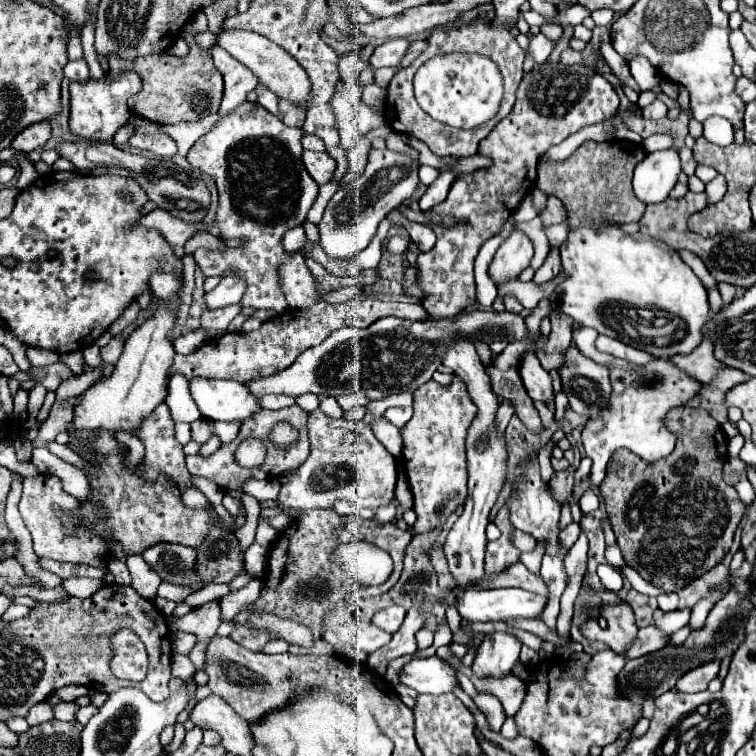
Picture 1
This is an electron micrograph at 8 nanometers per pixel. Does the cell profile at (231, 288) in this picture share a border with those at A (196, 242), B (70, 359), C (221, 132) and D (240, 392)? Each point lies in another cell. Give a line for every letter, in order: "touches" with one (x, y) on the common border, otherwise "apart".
A: apart
B: apart
C: touches (240, 279)
D: apart

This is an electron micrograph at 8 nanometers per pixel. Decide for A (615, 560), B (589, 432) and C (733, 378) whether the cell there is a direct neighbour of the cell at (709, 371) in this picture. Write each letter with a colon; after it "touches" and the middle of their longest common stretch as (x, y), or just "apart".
A: apart
B: touches (684, 372)
C: touches (715, 375)

